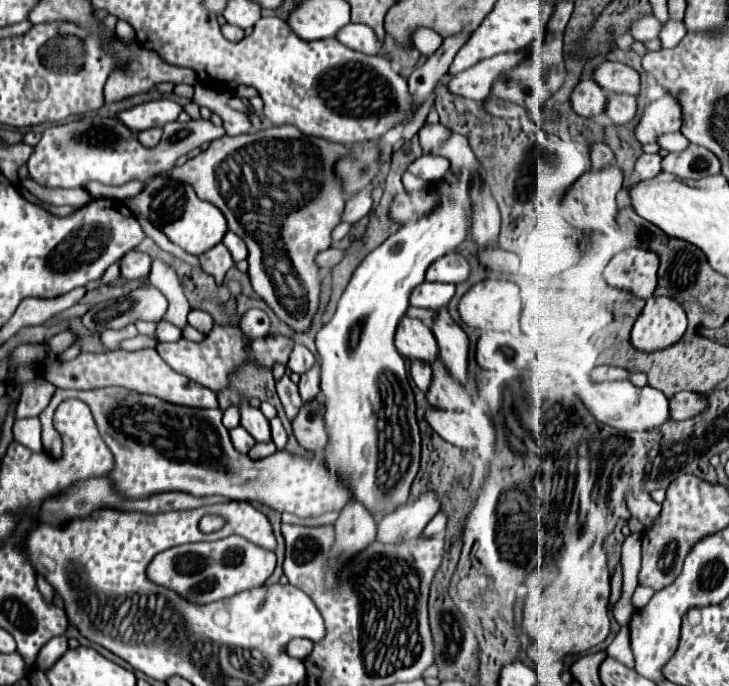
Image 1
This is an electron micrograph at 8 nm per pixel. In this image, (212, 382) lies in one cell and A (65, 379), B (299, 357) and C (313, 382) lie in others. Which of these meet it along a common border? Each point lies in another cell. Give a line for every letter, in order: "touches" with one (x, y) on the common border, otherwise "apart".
A: touches (182, 373)
B: touches (290, 353)
C: apart

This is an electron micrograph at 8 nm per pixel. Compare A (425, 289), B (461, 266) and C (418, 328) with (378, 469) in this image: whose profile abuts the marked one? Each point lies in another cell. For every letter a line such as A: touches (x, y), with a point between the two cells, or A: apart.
A: touches (411, 292)
B: touches (435, 262)
C: touches (395, 334)

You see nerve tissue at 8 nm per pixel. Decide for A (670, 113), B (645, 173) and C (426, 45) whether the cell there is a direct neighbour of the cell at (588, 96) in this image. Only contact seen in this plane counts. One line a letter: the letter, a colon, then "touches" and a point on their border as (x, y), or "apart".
A: apart
B: apart
C: apart

